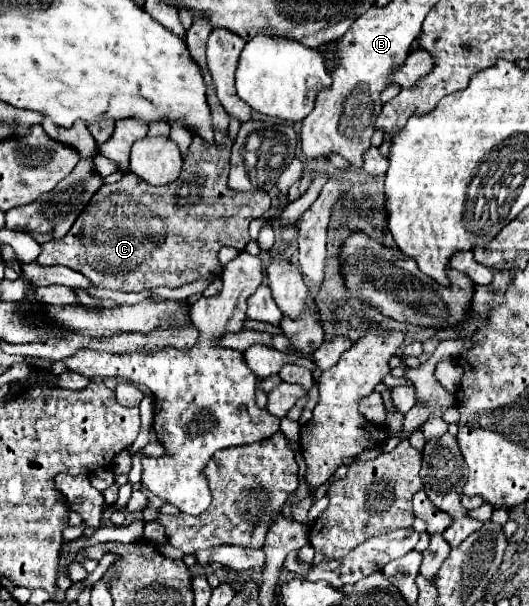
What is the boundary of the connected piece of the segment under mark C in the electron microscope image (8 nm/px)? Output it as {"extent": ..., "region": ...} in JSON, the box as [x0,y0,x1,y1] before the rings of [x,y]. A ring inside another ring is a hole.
{"extent":[37,19,271,291],"region":[[[195,19],[193,27],[189,29],[185,43],[193,55],[193,59],[199,63],[203,71],[203,79],[207,85],[207,101],[213,115],[213,129],[215,129],[215,143],[207,145],[203,139],[193,139],[189,153],[183,161],[183,169],[177,181],[173,181],[167,187],[153,187],[147,185],[143,179],[139,179],[133,173],[127,173],[121,181],[113,185],[103,185],[93,199],[87,203],[83,213],[77,217],[75,225],[69,229],[69,233],[61,239],[51,239],[41,245],[41,255],[37,259],[39,265],[63,265],[73,271],[83,273],[93,285],[103,289],[115,289],[115,291],[145,291],[153,287],[181,287],[195,279],[207,279],[211,273],[221,273],[221,265],[217,259],[217,253],[221,247],[231,245],[239,251],[245,249],[249,243],[249,223],[253,219],[263,217],[271,209],[271,197],[265,191],[253,191],[253,193],[239,193],[227,187],[227,173],[229,173],[229,157],[231,157],[231,139],[227,135],[229,117],[225,115],[223,105],[219,103],[213,87],[213,79],[205,65],[205,43],[211,33],[211,25],[207,19]]]}

